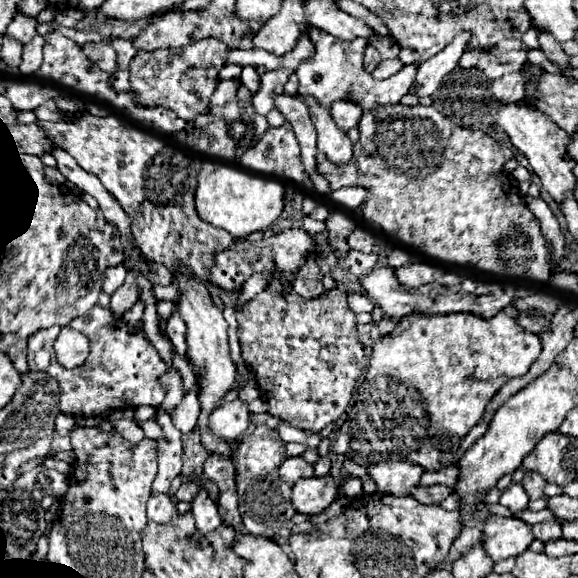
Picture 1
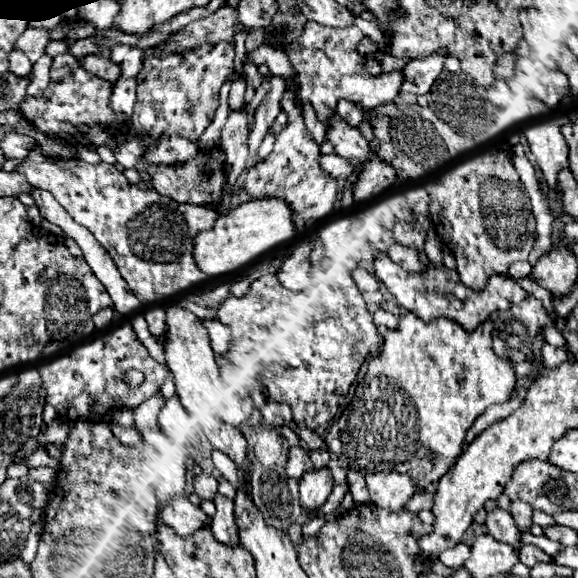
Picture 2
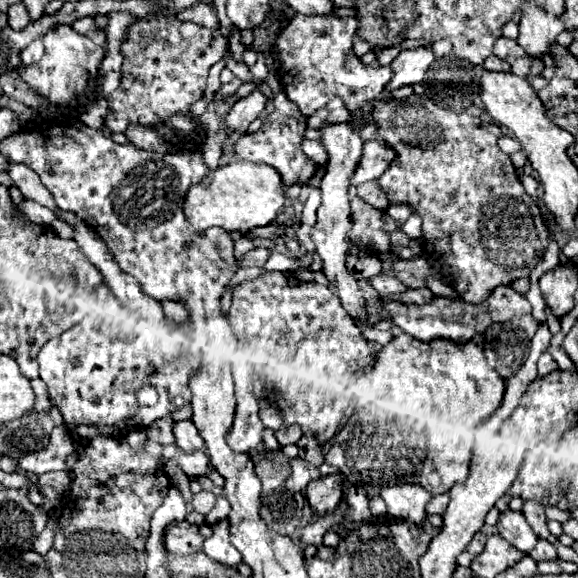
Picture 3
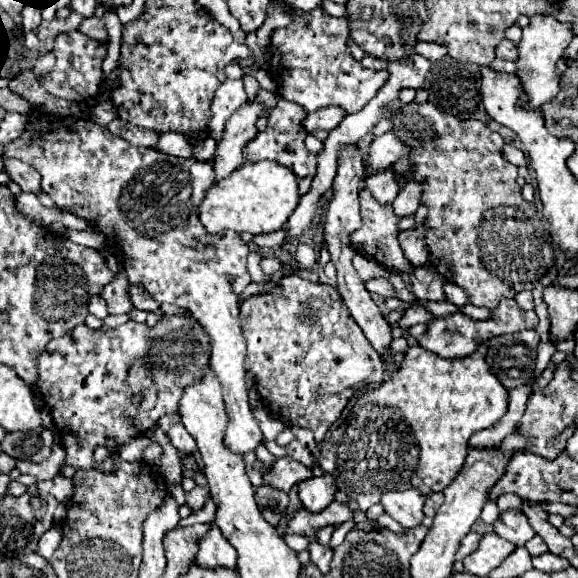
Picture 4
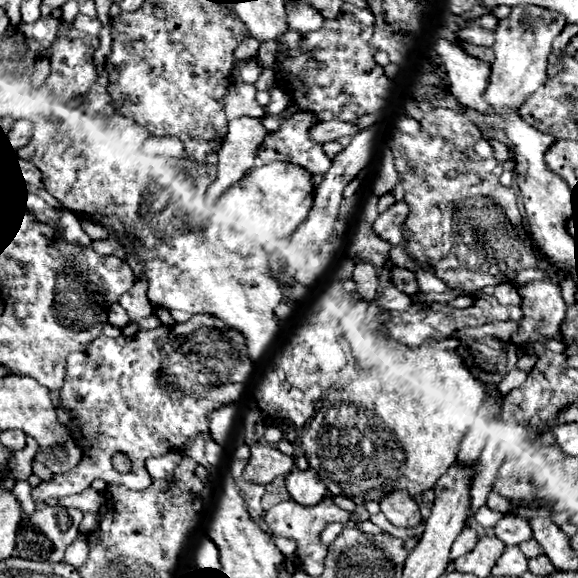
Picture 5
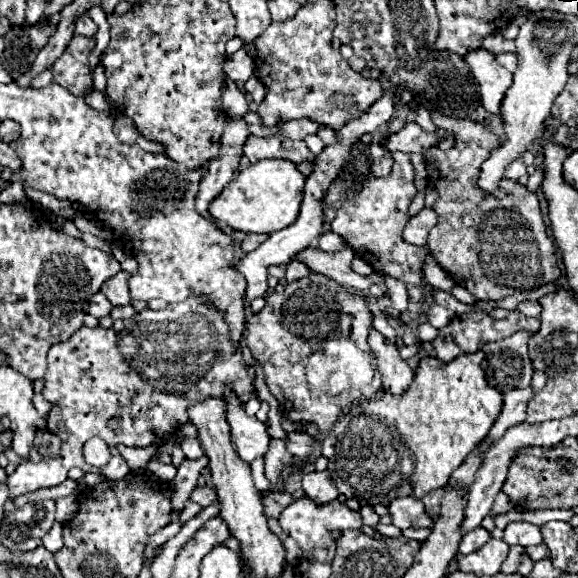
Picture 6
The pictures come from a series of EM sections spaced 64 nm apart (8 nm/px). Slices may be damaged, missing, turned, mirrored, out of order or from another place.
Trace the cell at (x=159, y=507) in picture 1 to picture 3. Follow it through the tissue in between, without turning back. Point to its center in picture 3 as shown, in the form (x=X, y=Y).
(x=181, y=538)

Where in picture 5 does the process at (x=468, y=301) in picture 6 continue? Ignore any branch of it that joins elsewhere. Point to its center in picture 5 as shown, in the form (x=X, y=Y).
(x=428, y=282)

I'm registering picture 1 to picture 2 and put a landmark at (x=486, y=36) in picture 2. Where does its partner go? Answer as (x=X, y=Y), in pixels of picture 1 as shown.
(x=494, y=29)

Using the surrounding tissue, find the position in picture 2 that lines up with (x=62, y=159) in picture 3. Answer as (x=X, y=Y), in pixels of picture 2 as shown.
(x=73, y=181)

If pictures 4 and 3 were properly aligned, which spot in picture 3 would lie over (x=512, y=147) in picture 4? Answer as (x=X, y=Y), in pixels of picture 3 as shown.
(x=510, y=139)

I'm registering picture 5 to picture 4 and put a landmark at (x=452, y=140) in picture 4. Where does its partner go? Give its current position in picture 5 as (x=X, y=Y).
(x=419, y=126)

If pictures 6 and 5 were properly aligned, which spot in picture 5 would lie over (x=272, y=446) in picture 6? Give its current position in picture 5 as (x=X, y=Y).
(x=253, y=441)

